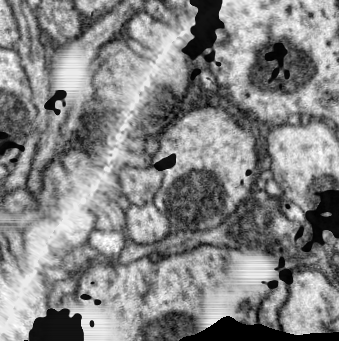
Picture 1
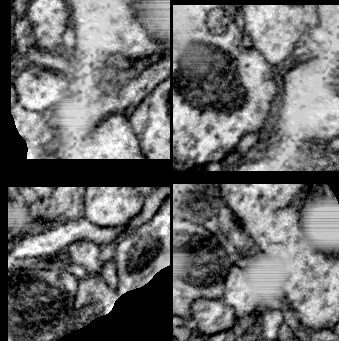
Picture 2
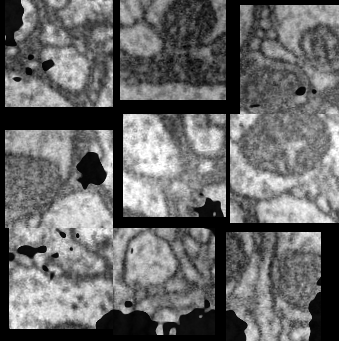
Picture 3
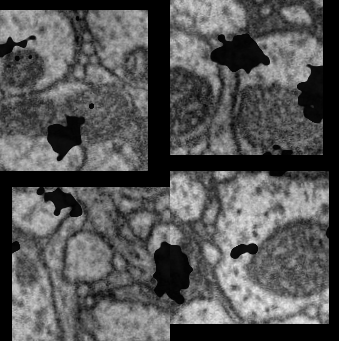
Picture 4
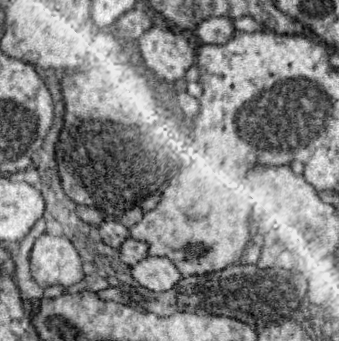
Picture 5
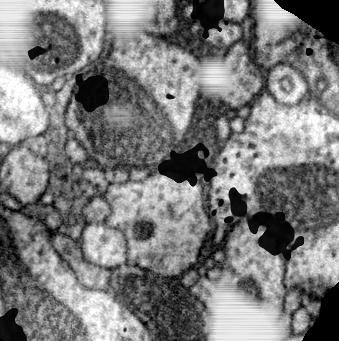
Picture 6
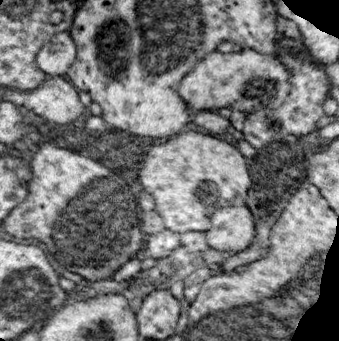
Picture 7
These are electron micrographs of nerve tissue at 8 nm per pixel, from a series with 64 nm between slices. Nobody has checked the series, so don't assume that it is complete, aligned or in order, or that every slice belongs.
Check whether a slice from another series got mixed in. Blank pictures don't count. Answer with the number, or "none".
none

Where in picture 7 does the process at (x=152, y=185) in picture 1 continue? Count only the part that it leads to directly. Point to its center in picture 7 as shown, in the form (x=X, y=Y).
(x=195, y=241)

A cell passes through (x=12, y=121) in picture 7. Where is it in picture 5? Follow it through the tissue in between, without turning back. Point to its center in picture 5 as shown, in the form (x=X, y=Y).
(x=132, y=25)

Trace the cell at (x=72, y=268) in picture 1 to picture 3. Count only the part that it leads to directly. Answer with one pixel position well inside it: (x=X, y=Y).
(x=174, y=285)

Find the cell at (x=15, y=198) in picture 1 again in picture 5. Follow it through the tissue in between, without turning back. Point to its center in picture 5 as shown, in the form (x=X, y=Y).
(x=7, y=210)

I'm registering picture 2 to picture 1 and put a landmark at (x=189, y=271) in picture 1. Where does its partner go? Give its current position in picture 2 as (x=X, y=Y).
(x=264, y=233)

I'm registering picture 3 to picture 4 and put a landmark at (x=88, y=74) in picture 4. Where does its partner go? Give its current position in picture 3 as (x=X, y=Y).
(x=262, y=49)

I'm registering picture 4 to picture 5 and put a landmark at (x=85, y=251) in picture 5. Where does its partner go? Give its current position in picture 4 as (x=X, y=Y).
(x=114, y=245)

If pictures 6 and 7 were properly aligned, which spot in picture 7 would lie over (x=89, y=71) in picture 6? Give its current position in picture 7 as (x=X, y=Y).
(x=55, y=253)

